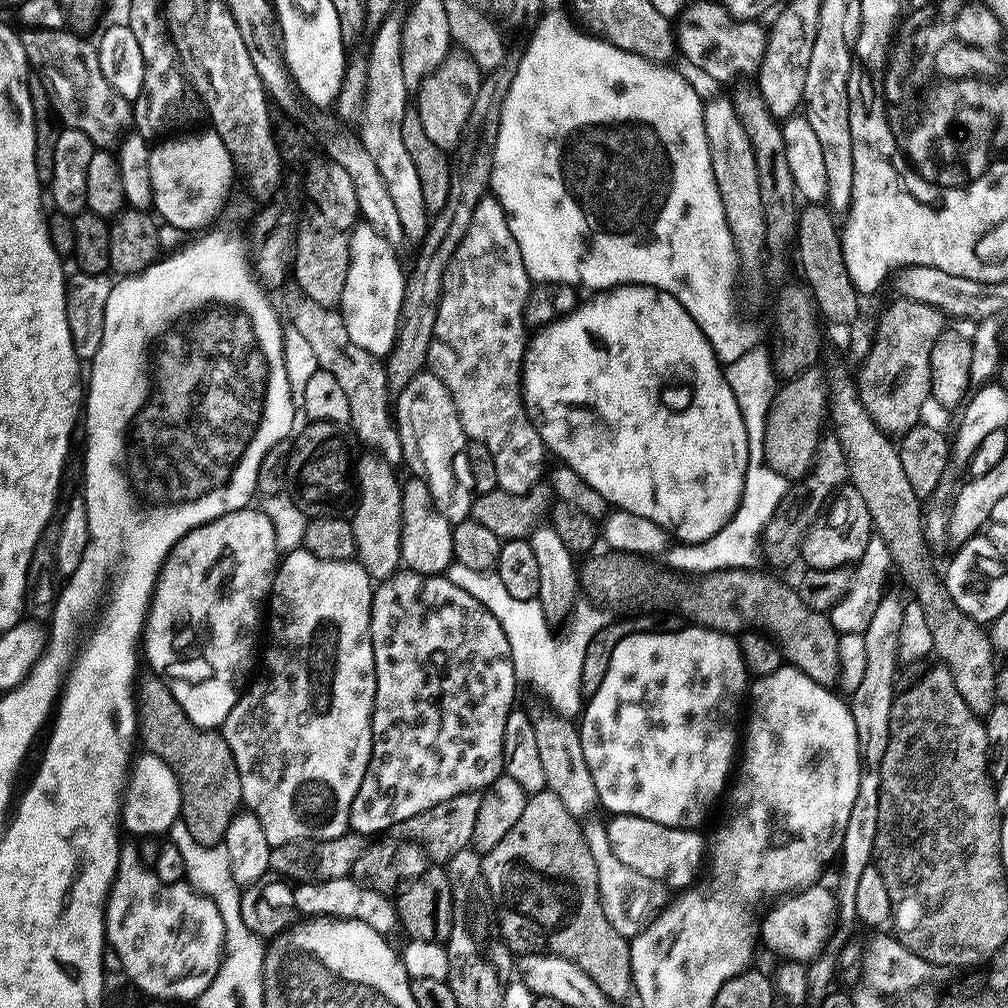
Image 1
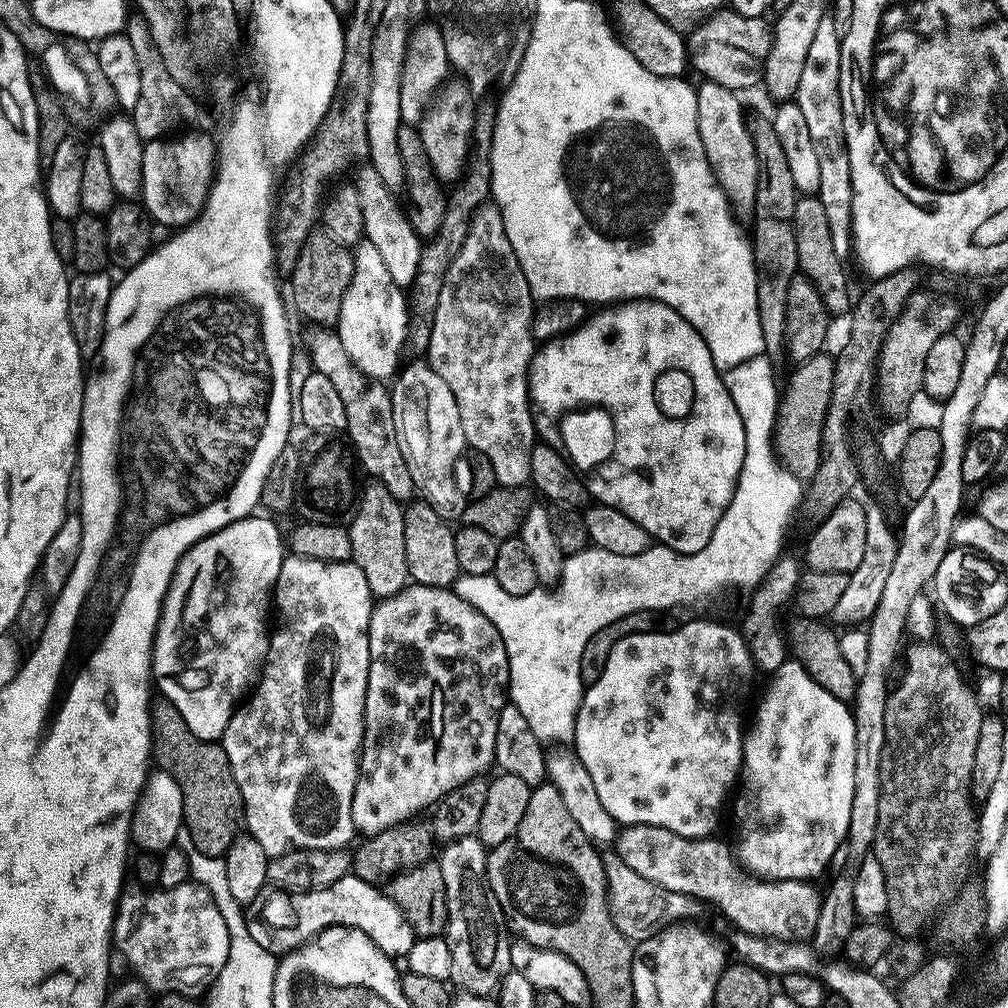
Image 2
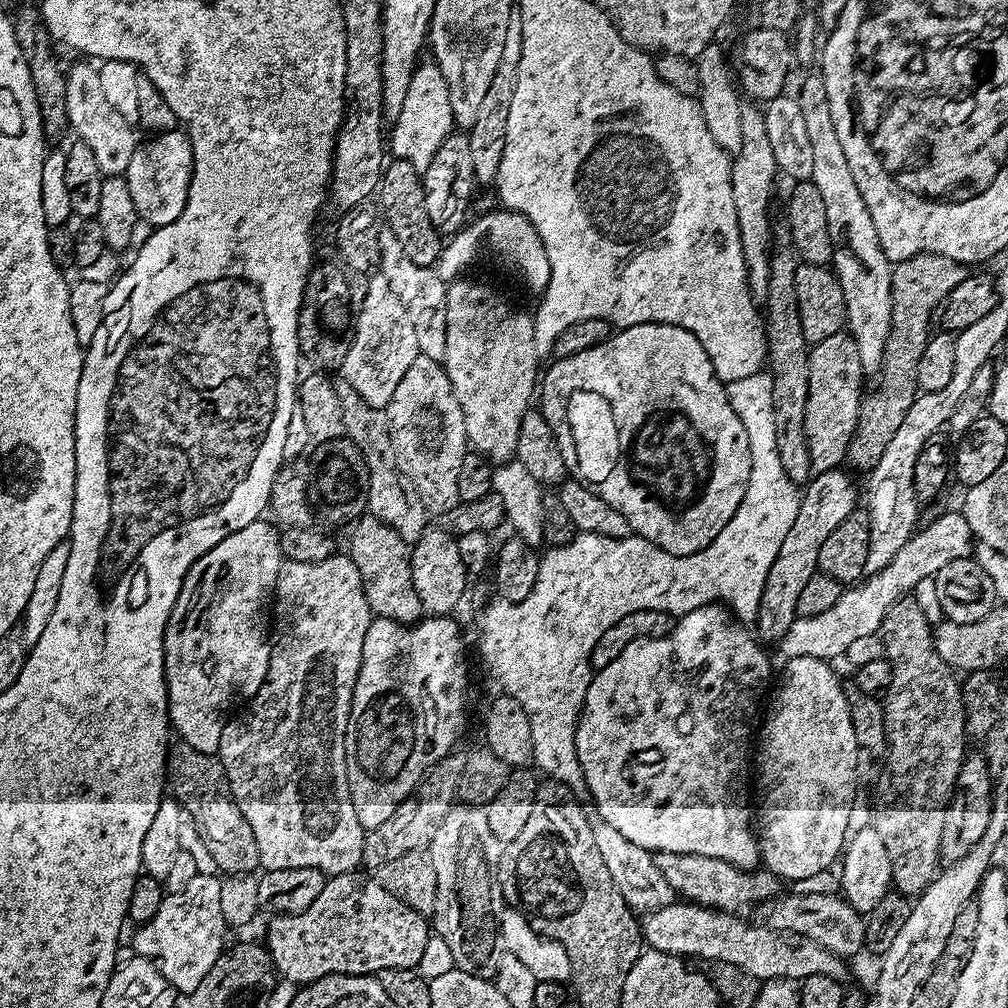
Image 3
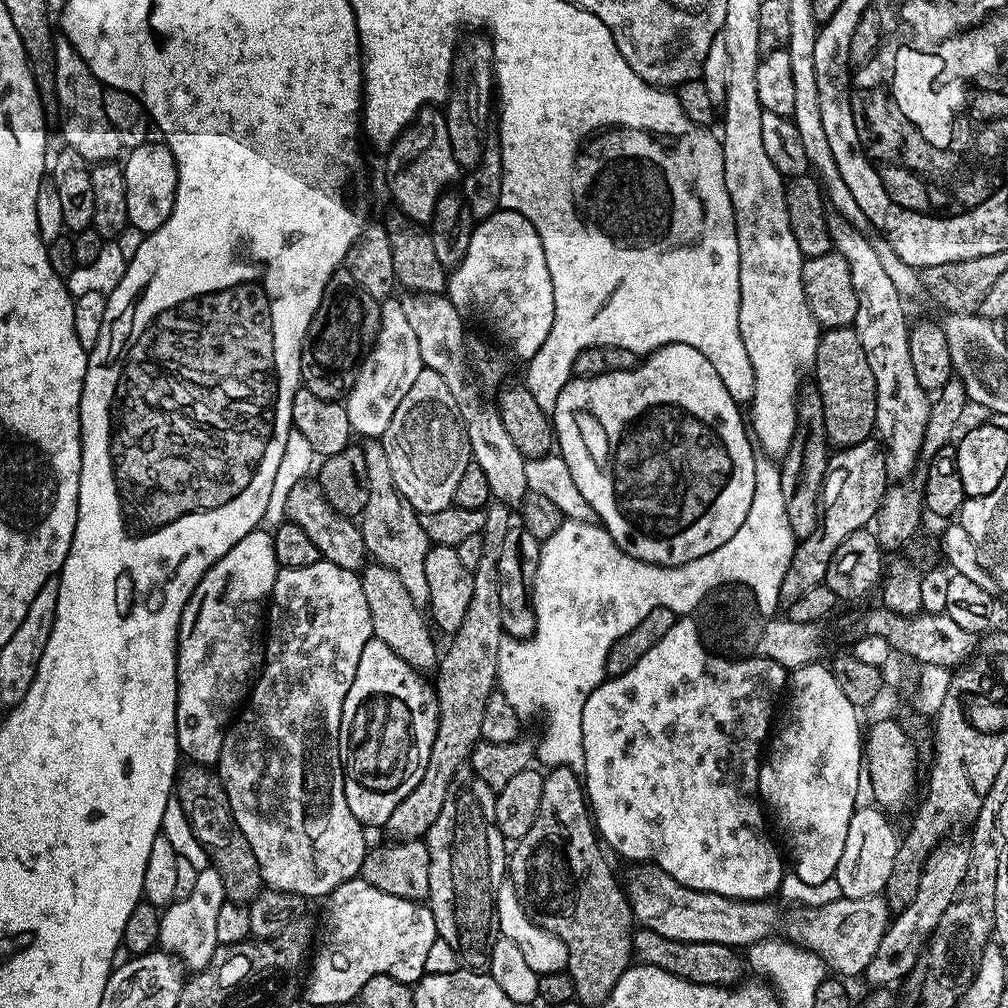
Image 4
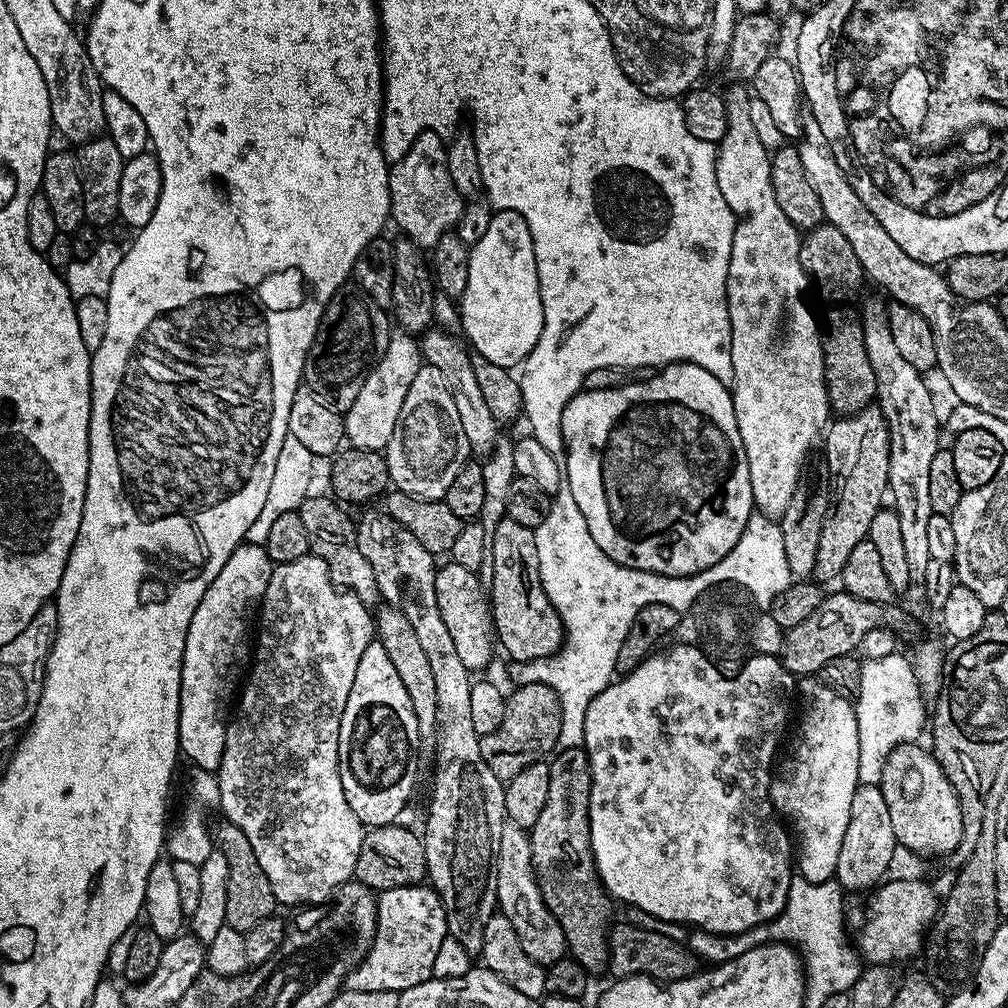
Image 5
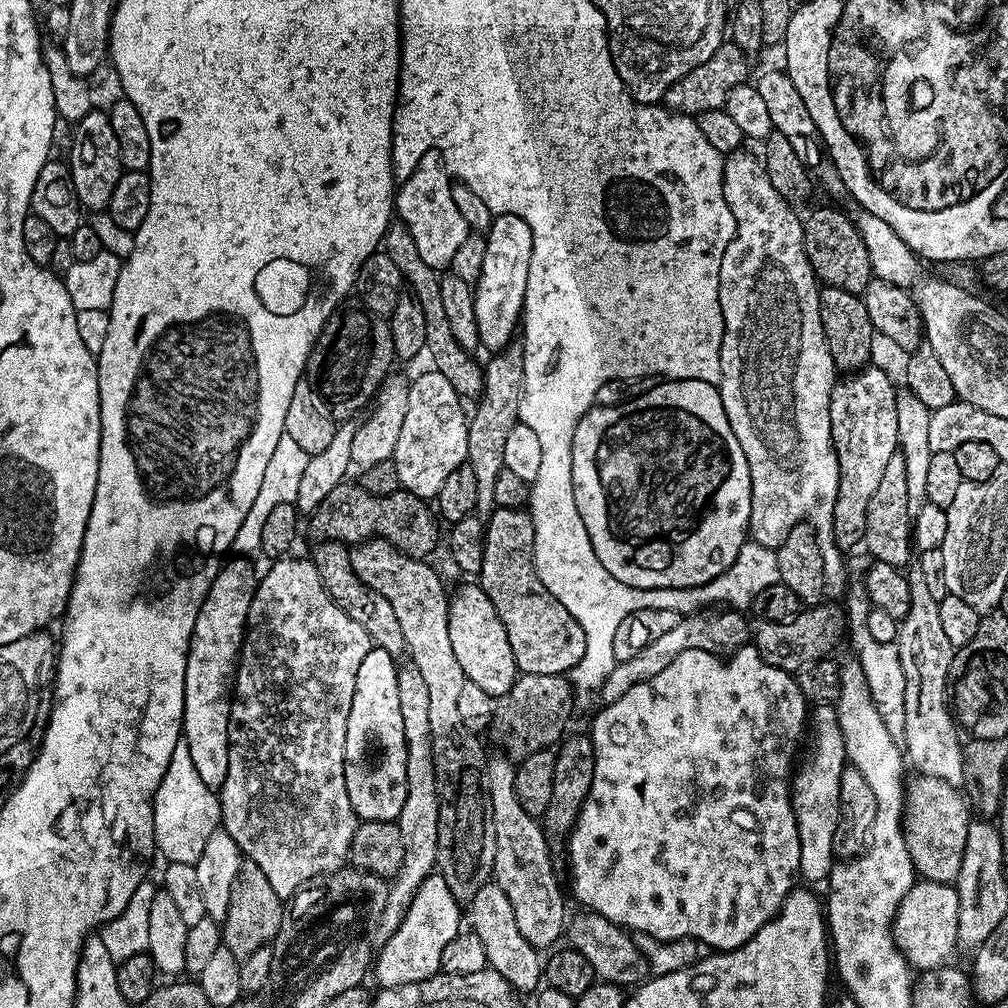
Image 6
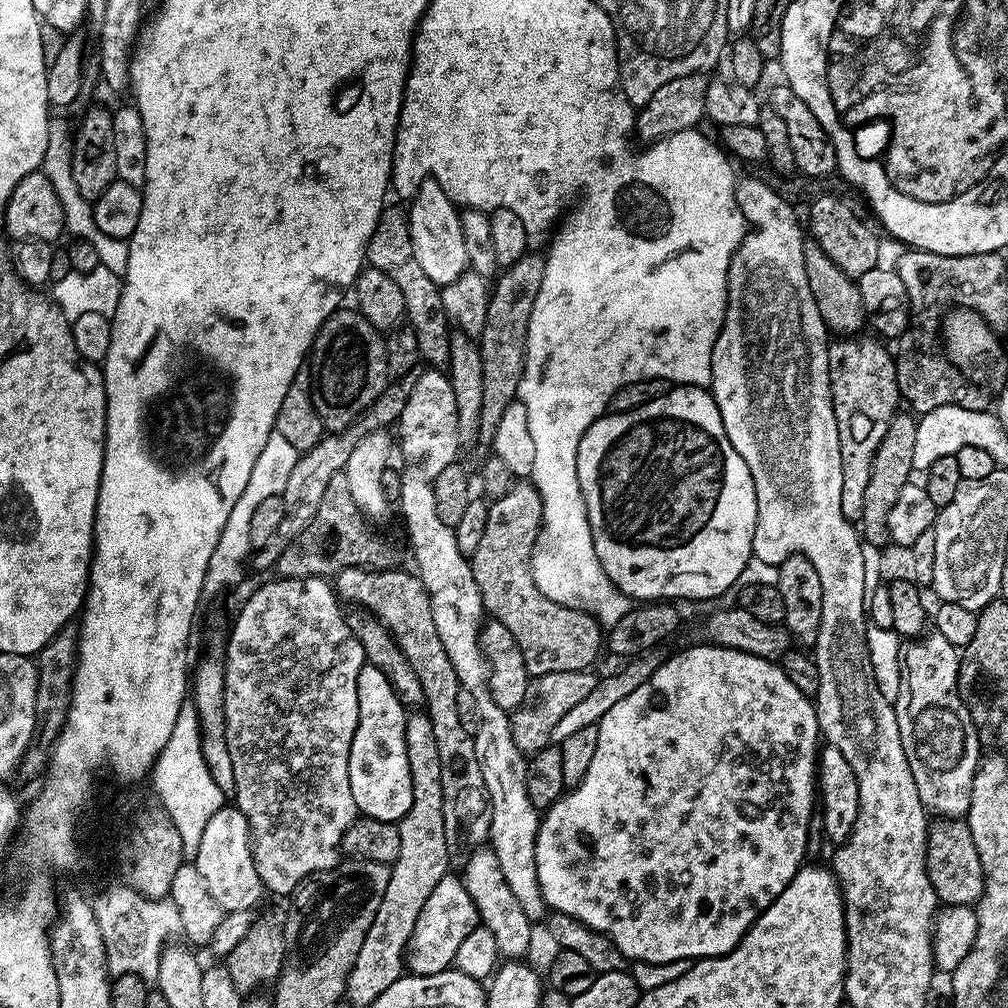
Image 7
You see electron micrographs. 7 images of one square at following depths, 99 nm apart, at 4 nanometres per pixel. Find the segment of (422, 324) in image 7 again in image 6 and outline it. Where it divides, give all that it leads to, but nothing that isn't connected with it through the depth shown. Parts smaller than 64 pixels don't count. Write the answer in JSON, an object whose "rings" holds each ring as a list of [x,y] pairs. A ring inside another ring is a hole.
{"rings":[[[399,222],[389,224],[388,231],[384,233],[382,241],[383,251],[388,253],[388,257],[398,266],[403,283],[410,287],[411,295],[422,306],[422,314],[426,318],[426,342],[424,343],[427,355],[432,355],[431,367],[454,386],[457,396],[461,398],[478,398],[484,393],[484,370],[478,363],[472,361],[473,357],[450,334],[450,321],[446,319],[446,309],[442,307],[442,286],[437,269],[426,266],[422,262],[422,254],[418,254],[418,246],[414,246],[414,238],[410,238],[410,230]]]}

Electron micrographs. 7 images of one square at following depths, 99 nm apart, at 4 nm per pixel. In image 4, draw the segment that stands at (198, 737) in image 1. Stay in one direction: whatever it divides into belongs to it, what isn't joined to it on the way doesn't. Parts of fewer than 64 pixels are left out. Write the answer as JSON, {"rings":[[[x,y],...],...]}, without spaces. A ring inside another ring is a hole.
{"rings":[[[185,763],[176,774],[174,798],[182,802],[182,810],[186,810],[186,818],[194,834],[207,848],[211,867],[216,868],[222,878],[225,897],[233,904],[251,904],[265,887],[265,882],[258,870],[258,858],[254,858],[254,850],[250,850],[250,842],[246,842],[242,830],[238,830],[234,822],[228,795],[219,775],[211,767]]]}

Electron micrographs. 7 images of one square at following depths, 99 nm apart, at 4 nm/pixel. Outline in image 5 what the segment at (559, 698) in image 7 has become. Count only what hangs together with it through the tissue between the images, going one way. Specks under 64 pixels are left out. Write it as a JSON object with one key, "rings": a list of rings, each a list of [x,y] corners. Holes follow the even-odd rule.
{"rings":[[[520,684],[513,690],[512,696],[510,692],[510,699],[504,705],[502,726],[480,738],[482,758],[486,758],[486,766],[490,766],[490,770],[494,770],[494,774],[506,782],[514,778],[518,770],[526,770],[526,766],[530,766],[534,761],[551,757],[557,751],[561,730],[562,706],[558,694],[545,684]]]}

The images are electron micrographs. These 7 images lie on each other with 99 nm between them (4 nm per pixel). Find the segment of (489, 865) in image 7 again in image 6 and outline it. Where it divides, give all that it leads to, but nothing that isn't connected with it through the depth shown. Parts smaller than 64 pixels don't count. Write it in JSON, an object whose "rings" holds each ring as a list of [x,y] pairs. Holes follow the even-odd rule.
{"rings":[[[494,882],[486,883],[470,902],[472,908],[471,931],[478,934],[482,950],[486,950],[488,967],[494,969],[517,993],[535,993],[542,984],[542,956],[537,948],[530,946],[522,933],[518,931],[518,922],[514,922],[514,909],[510,907],[510,898]]]}

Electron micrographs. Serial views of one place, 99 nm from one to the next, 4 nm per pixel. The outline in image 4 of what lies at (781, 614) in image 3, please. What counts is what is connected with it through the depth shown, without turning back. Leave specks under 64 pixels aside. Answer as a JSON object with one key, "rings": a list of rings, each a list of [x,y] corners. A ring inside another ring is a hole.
{"rings":[[[875,439],[862,440],[854,446],[831,453],[828,476],[824,479],[824,489],[820,491],[820,517],[816,519],[812,533],[797,543],[786,578],[782,578],[780,598],[785,605],[792,604],[794,598],[799,598],[806,590],[823,584],[830,558],[834,558],[834,550],[838,550],[838,546],[842,546],[854,530],[868,528],[877,519],[877,512],[889,487],[888,461]]]}

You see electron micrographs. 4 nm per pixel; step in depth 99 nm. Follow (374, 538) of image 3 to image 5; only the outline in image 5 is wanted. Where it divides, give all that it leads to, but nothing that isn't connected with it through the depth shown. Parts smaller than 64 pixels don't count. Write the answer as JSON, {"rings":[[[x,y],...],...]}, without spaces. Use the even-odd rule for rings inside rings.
{"rings":[[[391,606],[381,607],[374,616],[374,632],[378,642],[386,650],[390,662],[394,662],[394,670],[398,670],[398,678],[402,678],[402,686],[406,686],[406,694],[410,694],[410,706],[414,706],[414,714],[418,718],[418,730],[420,731],[420,751],[418,753],[421,761],[433,759],[436,752],[436,741],[438,739],[438,725],[436,722],[436,687],[434,686],[434,673],[430,671],[430,661],[418,642],[418,634],[414,634],[414,626],[406,614],[402,614],[397,608]]]}

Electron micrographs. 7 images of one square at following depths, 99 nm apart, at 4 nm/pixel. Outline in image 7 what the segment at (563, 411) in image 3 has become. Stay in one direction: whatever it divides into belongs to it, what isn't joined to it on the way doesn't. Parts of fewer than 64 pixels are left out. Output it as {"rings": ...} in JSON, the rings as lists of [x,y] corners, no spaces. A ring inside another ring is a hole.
{"rings":[[[672,386],[669,389],[665,396],[656,396],[629,412],[612,410],[598,417],[578,442],[578,482],[586,502],[598,562],[602,562],[602,570],[606,570],[608,581],[619,592],[636,602],[712,600],[715,596],[722,595],[727,588],[735,589],[742,570],[753,559],[752,543],[758,518],[758,502],[750,466],[746,466],[742,454],[738,454],[738,450],[730,446],[730,438],[726,438],[726,426],[722,426],[722,414],[718,414],[716,400],[708,388]]]}

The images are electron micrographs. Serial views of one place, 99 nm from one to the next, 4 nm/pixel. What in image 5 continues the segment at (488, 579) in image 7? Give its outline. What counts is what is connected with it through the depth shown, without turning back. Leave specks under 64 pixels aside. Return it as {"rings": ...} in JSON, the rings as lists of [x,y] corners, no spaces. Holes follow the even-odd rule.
{"rings":[[[507,518],[498,522],[498,526],[491,529],[490,532],[490,572],[491,568],[492,626],[498,637],[499,647],[501,644],[516,662],[545,660],[547,656],[557,655],[564,643],[564,623],[560,621],[558,610],[552,605],[542,586],[542,578],[538,570],[538,546],[536,545],[535,531]]]}

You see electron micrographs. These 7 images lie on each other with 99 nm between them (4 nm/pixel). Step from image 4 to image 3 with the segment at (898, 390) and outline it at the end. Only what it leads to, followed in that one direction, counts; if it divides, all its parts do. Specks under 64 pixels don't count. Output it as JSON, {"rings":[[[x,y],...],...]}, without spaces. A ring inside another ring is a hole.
{"rings":[[[819,75],[812,76],[798,93],[802,118],[806,121],[806,134],[810,138],[810,151],[814,153],[812,184],[818,186],[822,202],[826,202],[826,222],[830,222],[832,262],[842,294],[846,302],[847,331],[858,346],[858,358],[862,366],[874,374],[881,371],[887,336],[892,328],[891,276],[893,265],[878,242],[874,222],[862,194],[858,194],[858,182],[850,174],[842,142],[834,132],[834,117],[830,114],[830,102],[826,86]]]}

